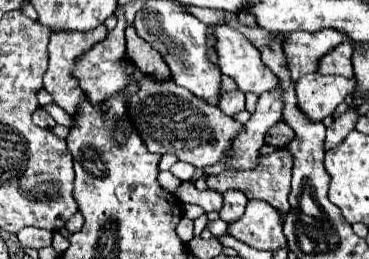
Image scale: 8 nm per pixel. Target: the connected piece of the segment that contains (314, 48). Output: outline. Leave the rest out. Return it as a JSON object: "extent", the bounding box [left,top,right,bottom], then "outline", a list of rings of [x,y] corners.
{"extent":[283,30,349,82],"outline":[[[319,30],[317,34],[289,34],[283,50],[287,56],[287,66],[293,72],[293,82],[309,72],[317,72],[319,58],[345,40],[349,38],[345,34],[337,34],[337,30]]]}

